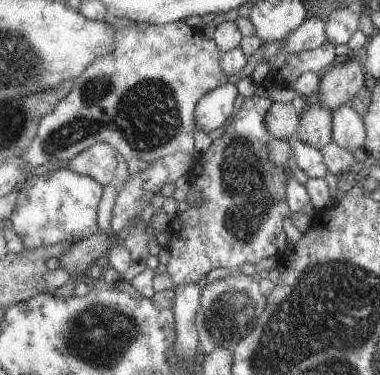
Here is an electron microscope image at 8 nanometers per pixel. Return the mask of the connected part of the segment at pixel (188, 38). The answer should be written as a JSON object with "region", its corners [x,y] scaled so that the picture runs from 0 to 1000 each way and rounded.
{"region":[[[487,56],[439,67],[368,61],[353,75],[313,75],[308,133],[295,147],[258,157],[211,213],[200,213],[195,240],[155,272],[147,293],[111,320],[97,368],[58,416],[66,421],[66,445],[105,448],[132,427],[187,429],[268,376],[300,387],[318,416],[389,437],[471,405],[516,416],[521,275],[550,245],[605,219],[582,168],[589,147],[563,101],[547,101],[532,75],[500,72]]]}

